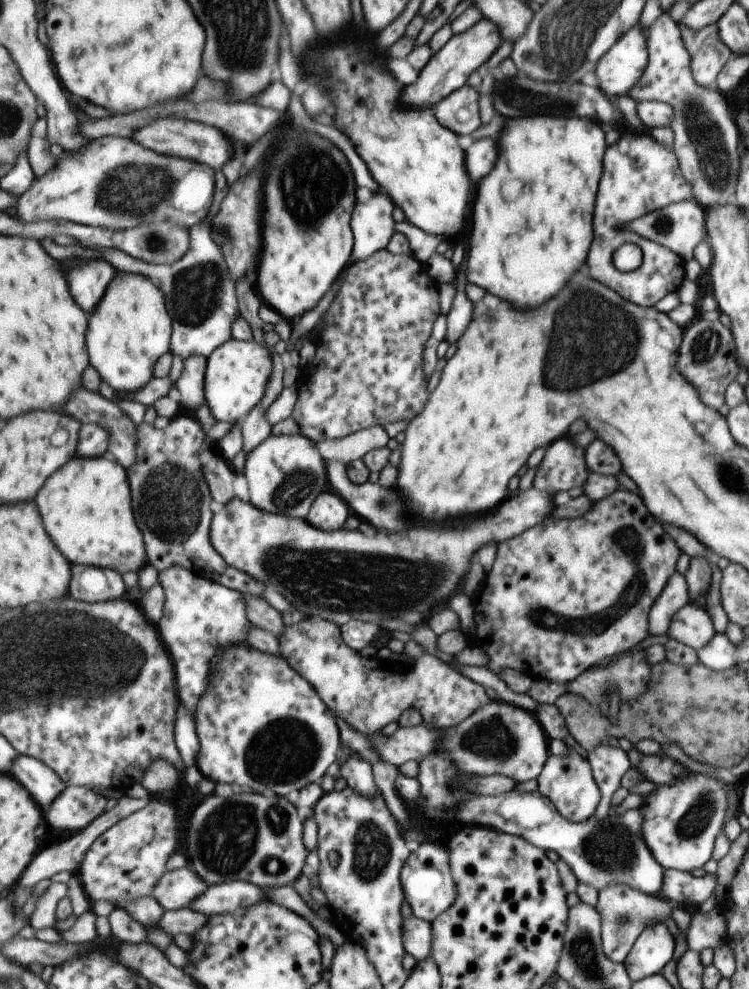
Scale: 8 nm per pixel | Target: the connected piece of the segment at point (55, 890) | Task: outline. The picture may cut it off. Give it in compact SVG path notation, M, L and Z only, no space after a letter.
M52 883L51 886L36 900L37 908L30 918L35 930L53 928L56 923L58 904L69 894L68 883Z

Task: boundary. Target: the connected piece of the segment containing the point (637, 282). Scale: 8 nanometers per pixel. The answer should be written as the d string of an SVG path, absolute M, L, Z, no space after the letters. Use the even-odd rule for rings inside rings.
M641 133L641 136L631 136L631 138L621 138L621 142L609 145L603 154L603 172L601 172L601 180L599 180L599 190L595 196L595 204L593 204L593 240L585 258L587 270L591 278L597 278L601 284L609 286L611 290L617 290L617 294L621 294L621 298L629 298L629 302L643 307L653 307L666 294L675 293L683 280L683 260L680 255L675 254L666 246L660 243L649 241L635 233L617 232L619 222L627 222L635 220L639 216L643 216L648 212L653 212L667 206L671 203L679 202L683 199L691 199L692 186L684 179L681 174L679 160L673 154L671 149L661 145L650 135ZM625 243L636 244L641 251L642 259L639 266L635 270L621 272L615 268L613 260L613 251Z

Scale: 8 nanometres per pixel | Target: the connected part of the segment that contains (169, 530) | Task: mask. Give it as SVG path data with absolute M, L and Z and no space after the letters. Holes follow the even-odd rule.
M175 416L165 430L157 430L155 426L144 422L139 425L136 450L138 457L135 466L129 470L129 480L133 484L133 510L137 510L137 522L141 522L141 530L145 530L148 561L159 573L179 566L191 570L201 578L263 598L267 584L243 570L228 566L223 556L213 547L210 534L215 511L209 510L211 490L202 470L207 453L199 454L205 433L195 416ZM195 478L203 478L205 498L201 498L201 510L199 482Z

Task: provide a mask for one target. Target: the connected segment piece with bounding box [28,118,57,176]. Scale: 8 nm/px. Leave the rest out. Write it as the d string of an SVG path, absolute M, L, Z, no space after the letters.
M39 118L33 128L33 146L29 146L30 164L37 176L43 176L43 172L49 172L57 158L51 154L51 140L47 140L47 118Z

